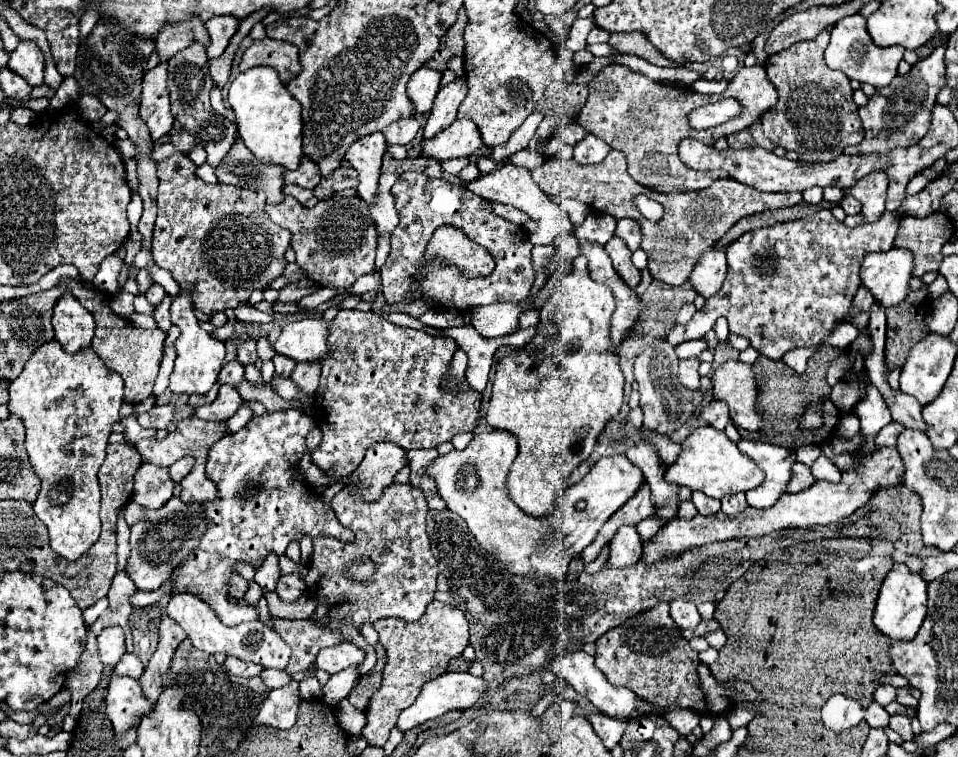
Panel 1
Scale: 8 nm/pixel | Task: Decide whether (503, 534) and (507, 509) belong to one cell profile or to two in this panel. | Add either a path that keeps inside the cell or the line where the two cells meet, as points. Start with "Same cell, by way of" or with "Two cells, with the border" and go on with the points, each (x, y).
Same cell, by way of (504, 522)

